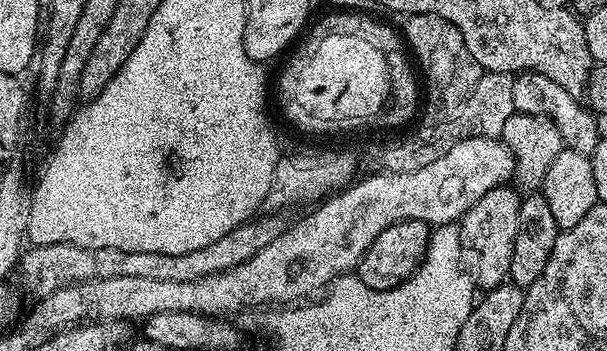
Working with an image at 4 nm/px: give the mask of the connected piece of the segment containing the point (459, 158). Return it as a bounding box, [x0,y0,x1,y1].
[283,138,487,291]

